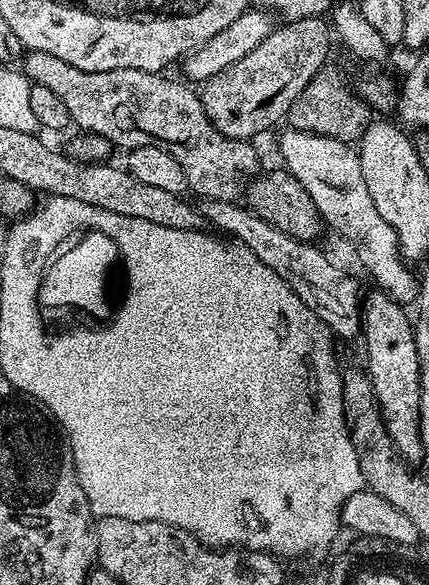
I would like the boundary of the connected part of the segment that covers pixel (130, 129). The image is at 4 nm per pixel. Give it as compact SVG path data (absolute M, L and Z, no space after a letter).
M29 51L23 57L23 72L30 82L39 87L47 87L55 95L59 95L59 99L63 99L64 105L67 106L69 112L70 122L74 126L78 125L81 131L86 134L93 134L101 136L104 141L108 141L110 146L116 147L117 145L122 151L130 149L138 149L139 147L147 147L148 145L164 145L168 147L171 155L175 155L175 159L179 159L179 163L183 167L183 171L187 175L187 183L192 192L198 193L198 198L208 199L210 201L234 201L243 193L243 186L258 172L257 169L257 153L252 149L252 144L249 141L236 141L227 135L223 135L223 131L219 131L212 123L211 119L207 119L207 115L203 111L203 103L200 96L196 92L193 93L188 89L190 86L184 80L172 81L171 78L165 77L164 72L152 73L151 71L139 71L138 69L116 69L115 71L79 71L79 67L71 67L71 63L63 63L63 59L55 59L55 55L47 55L43 51Z

